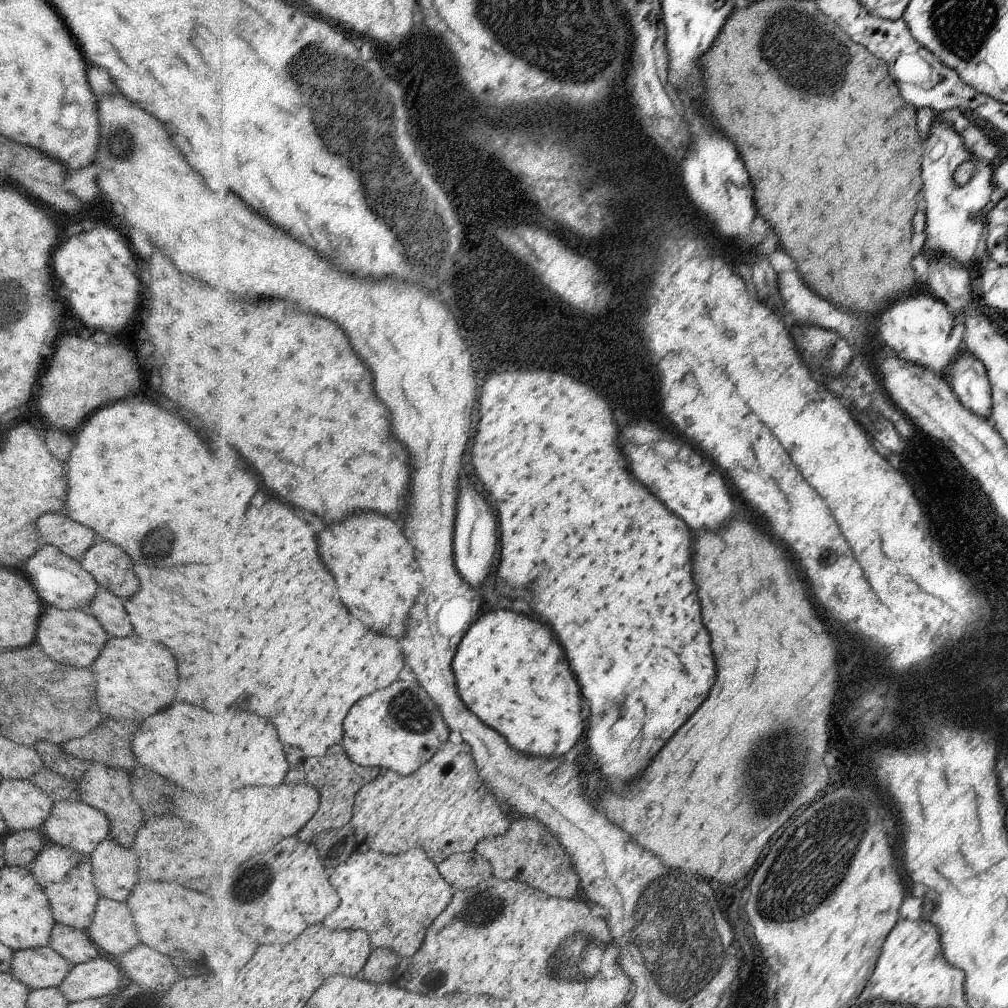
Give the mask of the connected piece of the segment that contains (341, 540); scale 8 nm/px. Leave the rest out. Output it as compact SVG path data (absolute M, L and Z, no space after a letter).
M376 512L358 514L344 524L336 524L322 532L322 550L330 570L340 582L342 598L350 606L352 614L362 618L380 634L404 638L410 630L408 618L422 594L424 578L414 546L406 538L404 528L400 528L400 524L390 516Z

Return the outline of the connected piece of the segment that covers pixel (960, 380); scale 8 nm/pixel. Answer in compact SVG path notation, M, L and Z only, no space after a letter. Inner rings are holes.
M963 348L958 360L950 364L946 376L960 404L972 414L990 420L992 393L986 367L972 352Z

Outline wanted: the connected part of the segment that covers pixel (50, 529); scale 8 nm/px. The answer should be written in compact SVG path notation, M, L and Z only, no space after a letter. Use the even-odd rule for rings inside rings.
M64 511L42 514L36 522L41 543L58 548L72 560L79 560L98 539L96 532L72 520Z

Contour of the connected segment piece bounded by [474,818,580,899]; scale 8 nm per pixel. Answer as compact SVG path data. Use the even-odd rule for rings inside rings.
M518 818L502 836L490 836L477 842L474 851L490 863L490 877L496 880L517 880L561 899L570 899L578 892L580 876L576 874L570 856L564 852L558 838L538 820Z

